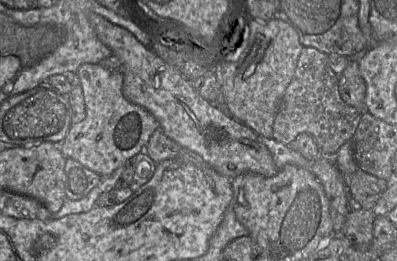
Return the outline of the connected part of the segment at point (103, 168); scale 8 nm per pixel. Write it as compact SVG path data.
M82 64L76 71L82 87L85 117L70 126L60 144L60 152L86 168L105 176L142 152L152 133L160 127L157 119L145 108L133 104L122 94L123 75L104 69L99 64Z

